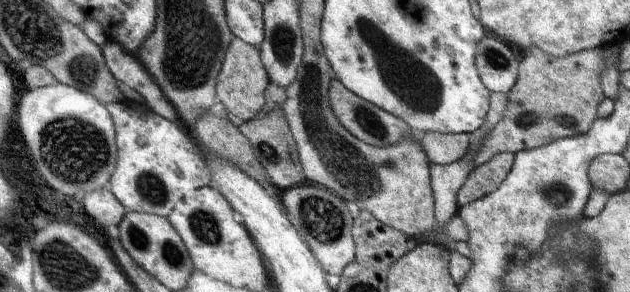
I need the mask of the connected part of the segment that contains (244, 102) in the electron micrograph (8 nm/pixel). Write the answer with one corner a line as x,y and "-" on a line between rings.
234,37
227,52
225,52
221,72
217,78
216,94
218,100
223,103
229,113
243,121
250,121
267,104
265,90
267,90
269,84
270,81
261,63
258,48

